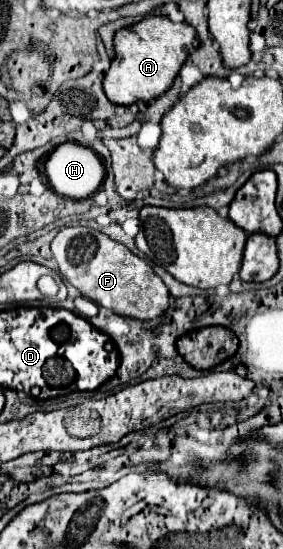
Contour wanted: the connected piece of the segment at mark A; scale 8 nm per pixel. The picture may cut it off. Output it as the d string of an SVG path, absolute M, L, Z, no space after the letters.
M145 17L115 33L115 59L103 79L103 91L115 105L133 105L161 97L177 77L181 65L193 49L195 29L187 23L173 23L167 17Z

